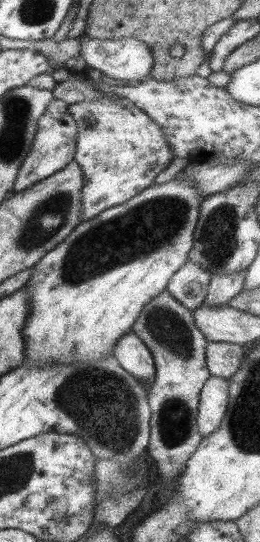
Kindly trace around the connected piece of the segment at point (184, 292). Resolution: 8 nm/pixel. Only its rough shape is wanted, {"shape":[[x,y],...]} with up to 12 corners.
{"shape":[[186,260],[166,291],[186,309],[203,303],[209,271]]}

